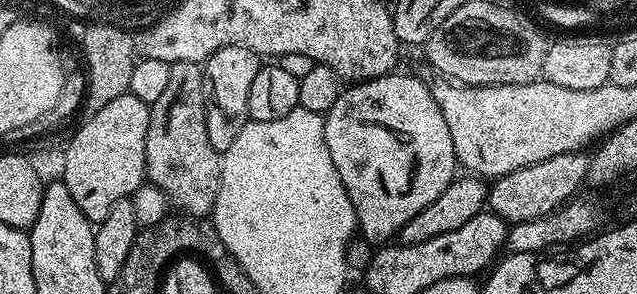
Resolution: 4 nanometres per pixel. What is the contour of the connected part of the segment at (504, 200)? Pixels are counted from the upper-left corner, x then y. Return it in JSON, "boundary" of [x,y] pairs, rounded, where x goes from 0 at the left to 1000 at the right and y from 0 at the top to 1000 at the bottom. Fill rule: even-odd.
{"boundary":[[[901,517],[865,531],[865,544],[846,544],[846,558],[834,558],[827,571],[796,585],[766,636],[766,711],[783,731],[794,762],[859,735],[865,718],[895,684],[911,650],[906,643],[912,629],[920,629],[926,548],[923,520]]]}

